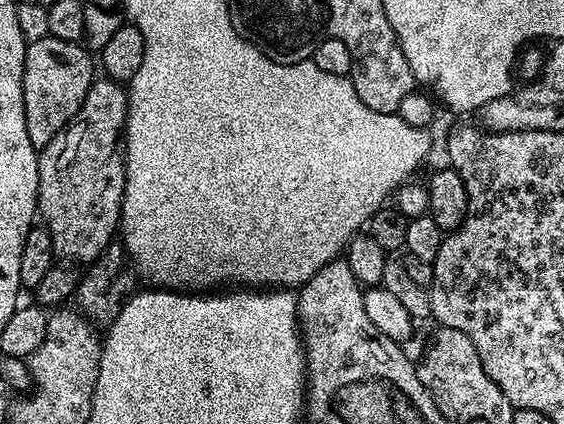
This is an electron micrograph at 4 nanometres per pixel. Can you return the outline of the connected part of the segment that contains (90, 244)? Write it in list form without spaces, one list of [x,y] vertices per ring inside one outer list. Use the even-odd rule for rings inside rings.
[[[103,76],[92,81],[85,100],[79,109],[79,117],[72,120],[49,145],[38,151],[39,200],[37,214],[46,226],[53,242],[55,254],[67,264],[90,264],[100,258],[106,246],[112,245],[121,222],[123,189],[127,183],[127,164],[121,143],[127,129],[128,91],[120,83]]]

